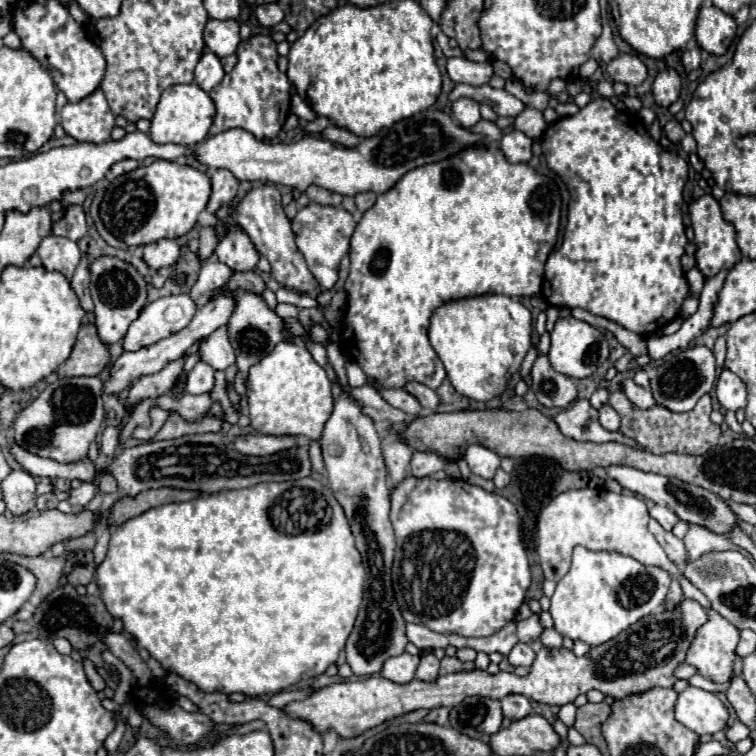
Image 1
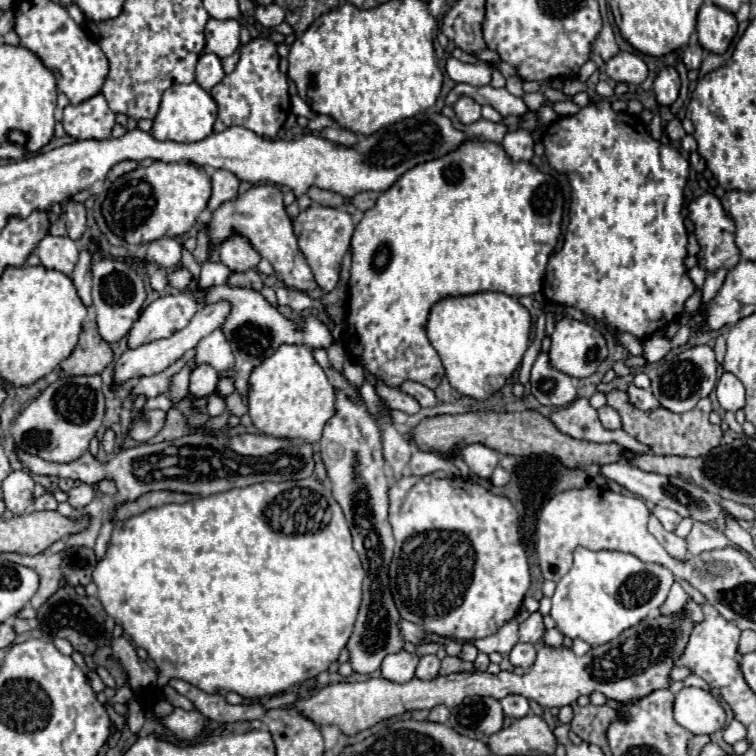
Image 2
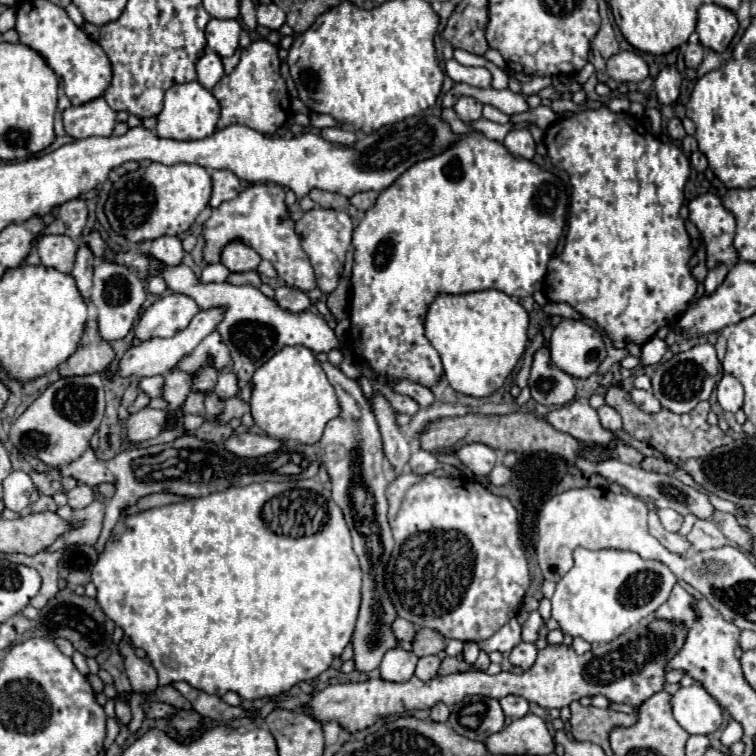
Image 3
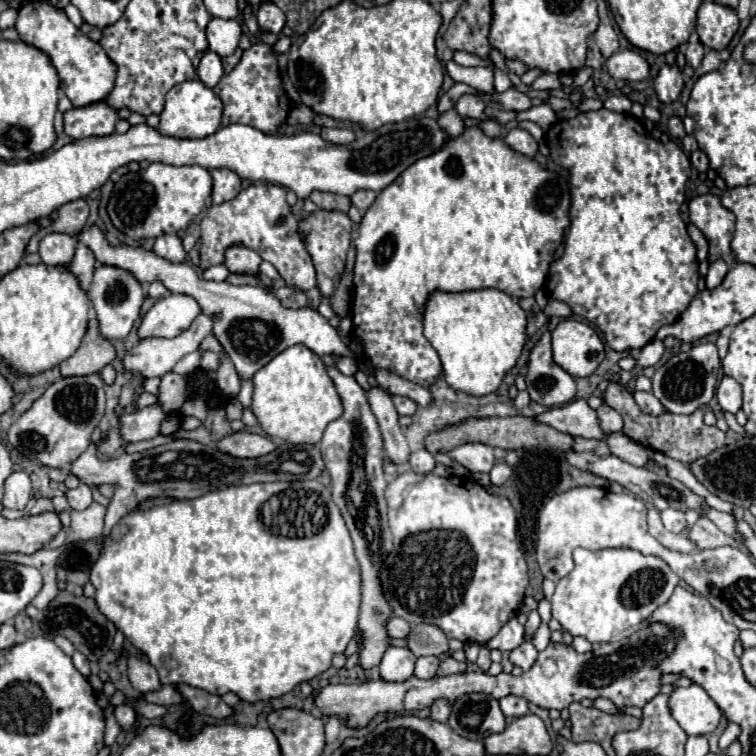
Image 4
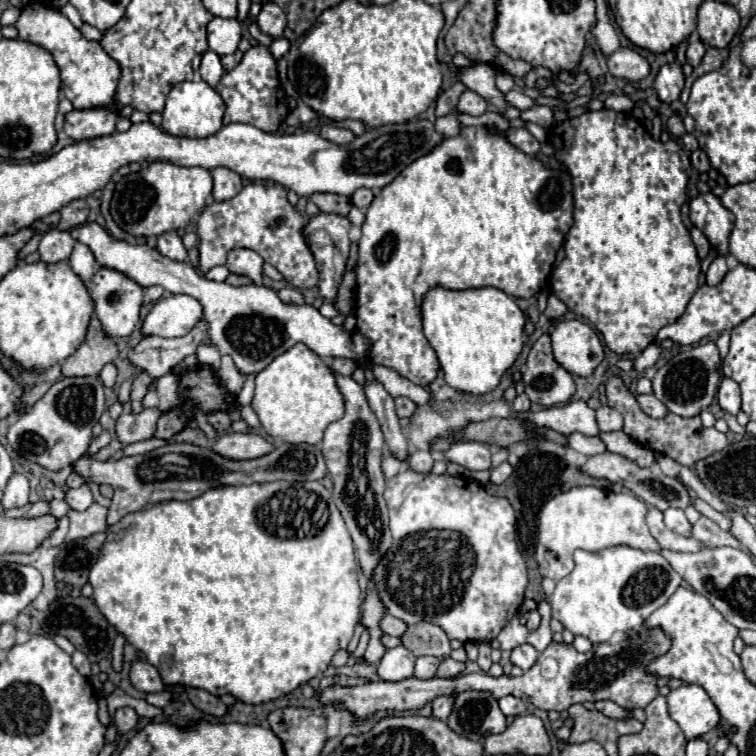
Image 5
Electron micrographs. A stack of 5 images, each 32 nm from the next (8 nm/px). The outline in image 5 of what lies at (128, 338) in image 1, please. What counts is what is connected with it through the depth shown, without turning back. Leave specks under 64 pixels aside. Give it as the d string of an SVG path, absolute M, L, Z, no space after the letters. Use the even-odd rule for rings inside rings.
M170 294L158 300L142 324L142 336L178 338L192 330L192 324L204 316L200 302L186 294Z

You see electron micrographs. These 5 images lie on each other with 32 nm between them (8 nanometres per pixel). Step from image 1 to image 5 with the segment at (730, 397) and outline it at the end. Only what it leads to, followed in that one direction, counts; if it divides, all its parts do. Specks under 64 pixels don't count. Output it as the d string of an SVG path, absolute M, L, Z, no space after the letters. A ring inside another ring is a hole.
M724 378L718 386L718 404L724 412L730 412L730 414L738 414L740 410L740 404L742 404L742 398L740 398L740 386L732 380L732 378Z

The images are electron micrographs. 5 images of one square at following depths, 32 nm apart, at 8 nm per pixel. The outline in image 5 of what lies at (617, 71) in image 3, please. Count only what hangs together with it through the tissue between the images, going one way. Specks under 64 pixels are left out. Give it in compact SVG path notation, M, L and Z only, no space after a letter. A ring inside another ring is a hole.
M620 48L608 58L608 72L614 78L622 78L628 82L638 82L648 76L650 66L644 56L630 48Z

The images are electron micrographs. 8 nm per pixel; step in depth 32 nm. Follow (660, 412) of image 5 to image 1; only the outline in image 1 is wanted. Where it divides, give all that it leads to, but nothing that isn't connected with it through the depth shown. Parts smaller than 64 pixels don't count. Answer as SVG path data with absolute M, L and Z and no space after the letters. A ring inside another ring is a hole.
M628 378L628 380L622 382L622 390L628 396L628 400L632 404L636 404L638 408L652 408L656 404L656 400L652 400L652 392L648 388L636 386L632 378Z

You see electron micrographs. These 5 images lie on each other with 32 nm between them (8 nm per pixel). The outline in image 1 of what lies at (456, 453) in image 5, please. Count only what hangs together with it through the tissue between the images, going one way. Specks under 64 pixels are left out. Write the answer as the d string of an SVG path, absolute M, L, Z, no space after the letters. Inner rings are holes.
M472 444L470 448L466 448L464 460L468 462L468 466L474 474L478 474L486 480L492 480L498 466L500 466L500 456L480 444Z

